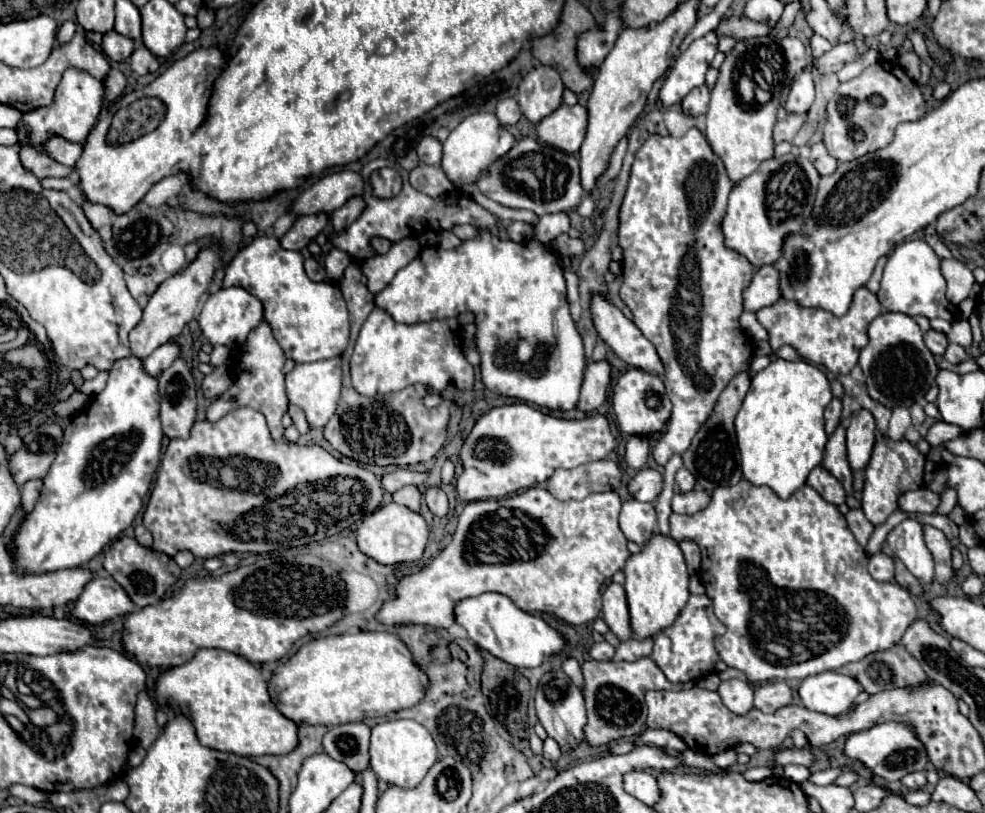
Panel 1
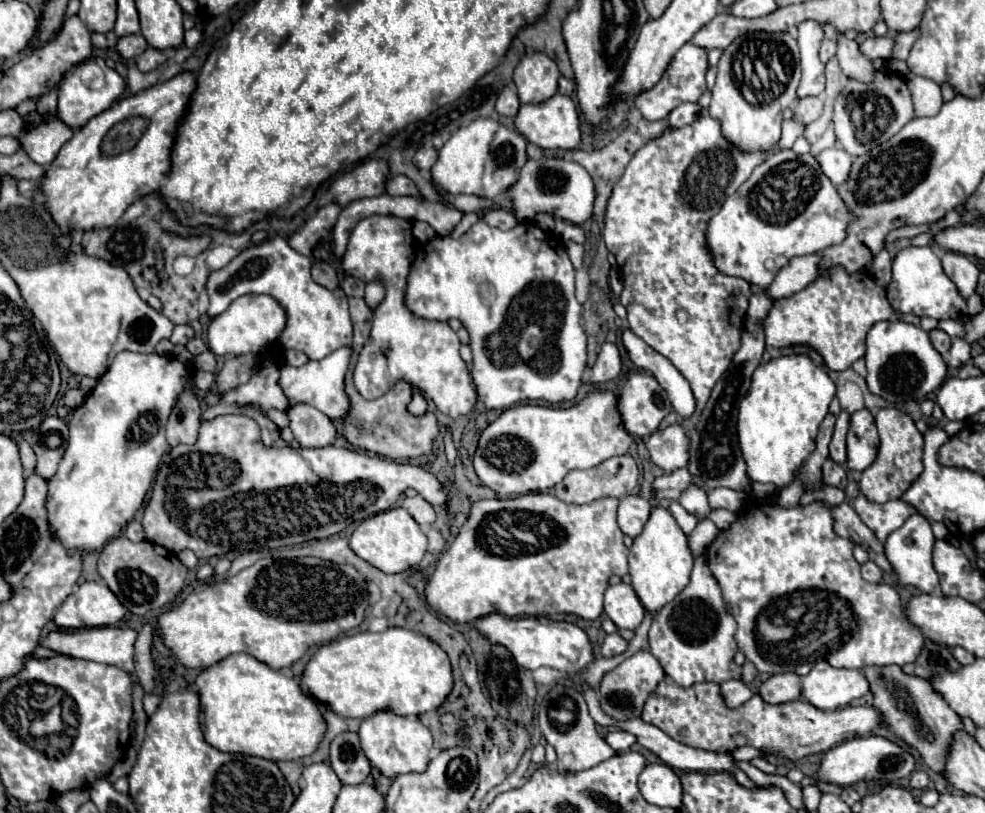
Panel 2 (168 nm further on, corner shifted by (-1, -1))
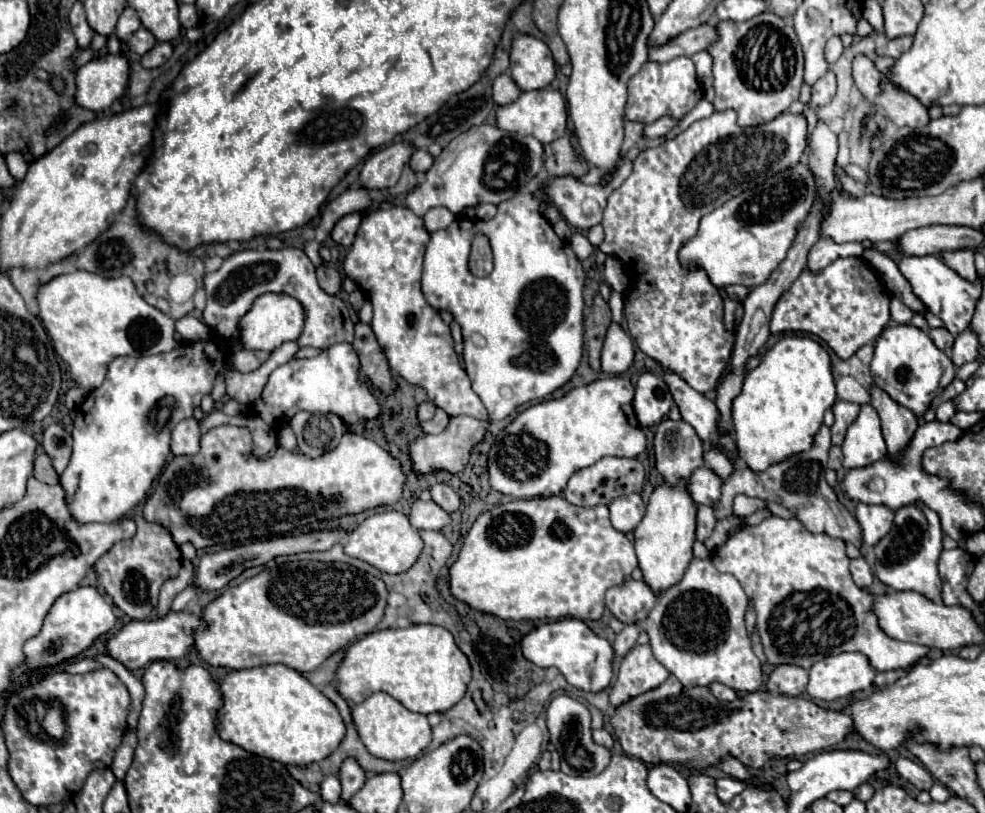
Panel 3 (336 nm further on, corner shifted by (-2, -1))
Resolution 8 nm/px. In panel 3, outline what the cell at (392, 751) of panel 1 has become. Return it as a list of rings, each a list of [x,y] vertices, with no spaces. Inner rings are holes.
[[[375,692],[361,704],[353,706],[353,722],[365,748],[381,760],[415,760],[431,744],[431,726],[427,716],[407,710],[401,702],[385,692]]]

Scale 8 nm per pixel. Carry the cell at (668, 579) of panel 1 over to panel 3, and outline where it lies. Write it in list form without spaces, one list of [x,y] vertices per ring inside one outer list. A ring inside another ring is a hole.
[[[657,486],[649,498],[647,512],[641,524],[635,528],[635,552],[645,584],[653,592],[667,590],[681,582],[689,562],[693,560],[695,542],[695,502],[685,486]]]

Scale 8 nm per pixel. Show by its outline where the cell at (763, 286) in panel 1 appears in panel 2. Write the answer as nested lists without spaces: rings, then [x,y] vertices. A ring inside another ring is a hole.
[[[806,254],[792,258],[774,278],[772,286],[766,288],[774,300],[788,298],[800,290],[804,290],[810,282],[820,276],[822,256],[820,254]]]

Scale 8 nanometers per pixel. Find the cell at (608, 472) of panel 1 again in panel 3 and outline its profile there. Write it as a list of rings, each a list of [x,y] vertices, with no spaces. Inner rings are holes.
[[[601,458],[597,464],[583,468],[579,472],[575,472],[569,482],[567,488],[563,490],[563,496],[569,504],[575,506],[597,506],[597,504],[609,504],[625,494],[633,494],[633,492],[641,492],[645,482],[645,470],[643,464],[635,458]]]

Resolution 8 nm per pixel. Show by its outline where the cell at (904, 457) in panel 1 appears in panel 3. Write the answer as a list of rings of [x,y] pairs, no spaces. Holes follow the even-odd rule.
[[[871,388],[871,406],[877,410],[881,418],[883,438],[887,444],[887,456],[897,460],[911,442],[915,430],[917,430],[917,418],[915,414],[901,406],[899,402],[893,402],[889,394],[885,394],[881,388]]]

